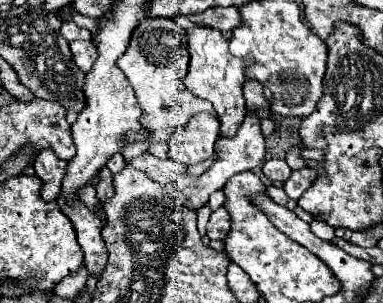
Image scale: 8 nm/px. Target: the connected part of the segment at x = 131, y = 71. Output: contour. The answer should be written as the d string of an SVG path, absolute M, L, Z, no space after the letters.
M144 18L142 24L138 24L138 28L132 32L126 52L118 58L118 68L126 74L132 88L136 90L138 104L144 112L142 124L148 130L168 126L180 128L198 112L215 115L210 102L196 98L184 86L188 60L190 56L186 50L186 32L172 18Z

